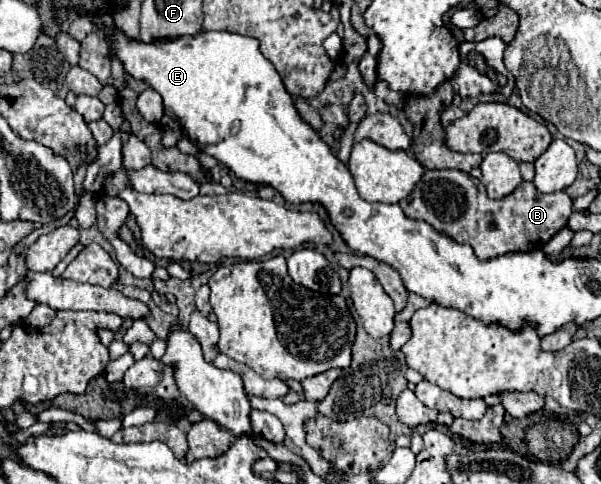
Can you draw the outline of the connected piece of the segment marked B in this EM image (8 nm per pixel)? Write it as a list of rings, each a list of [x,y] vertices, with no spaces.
[[[425,170],[413,192],[403,198],[399,206],[405,216],[425,220],[437,232],[457,240],[457,244],[469,244],[479,260],[491,260],[493,256],[503,256],[505,252],[531,252],[533,248],[543,248],[563,226],[567,226],[571,216],[571,198],[565,192],[541,194],[533,182],[521,182],[509,196],[493,200],[487,196],[485,186],[477,178],[461,170]]]

